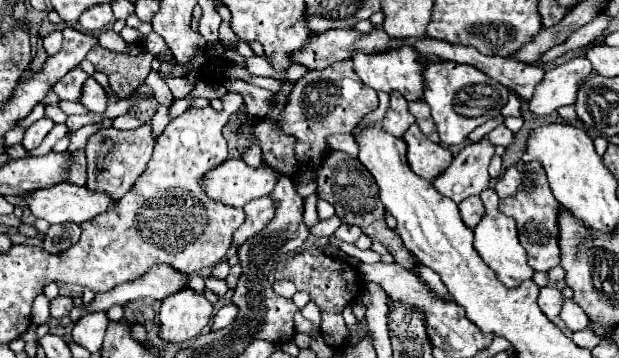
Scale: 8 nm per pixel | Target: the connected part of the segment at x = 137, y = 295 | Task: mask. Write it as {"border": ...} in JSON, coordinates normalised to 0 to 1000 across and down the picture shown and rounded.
{"border":[[[246,740],[229,774],[223,774],[210,791],[187,796],[181,813],[158,818],[145,858],[139,858],[139,852],[120,858],[110,885],[113,885],[116,902],[123,902],[126,891],[139,885],[142,874],[168,869],[181,852],[200,852],[207,841],[239,835],[239,830],[252,835],[252,841],[262,841],[262,835],[294,813],[297,802],[304,802],[304,768],[284,757],[275,740]]]}

